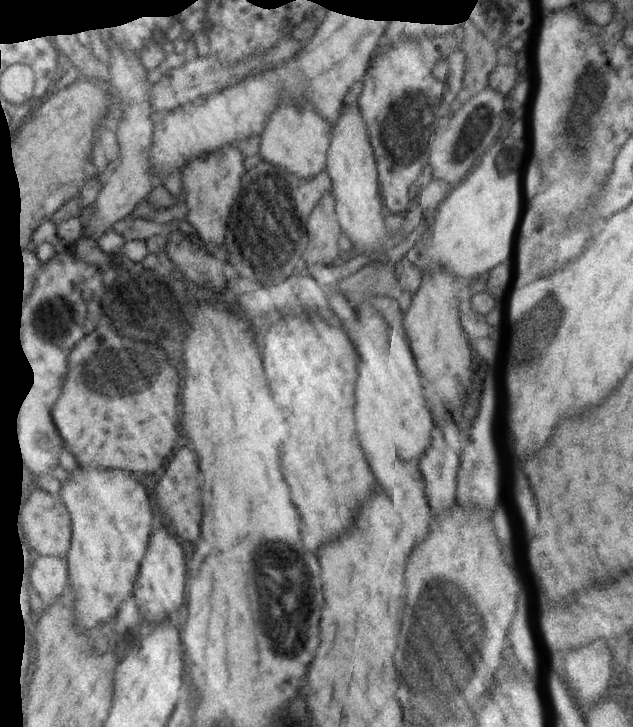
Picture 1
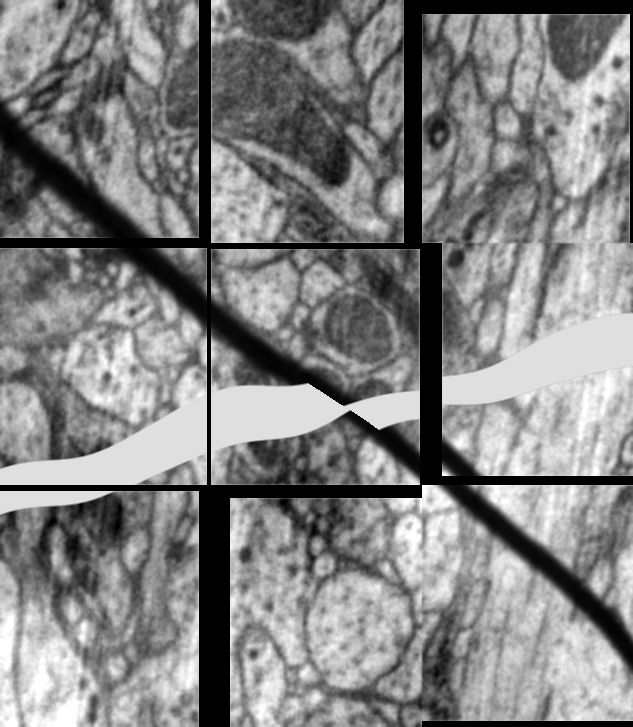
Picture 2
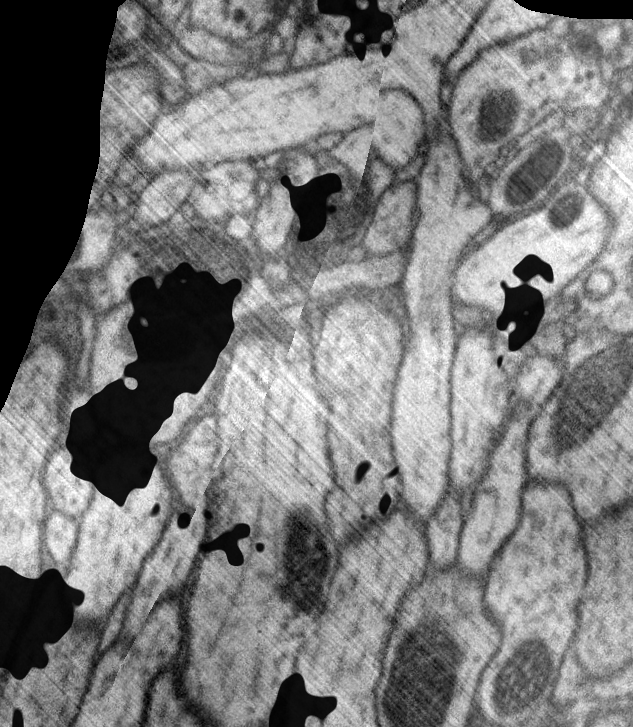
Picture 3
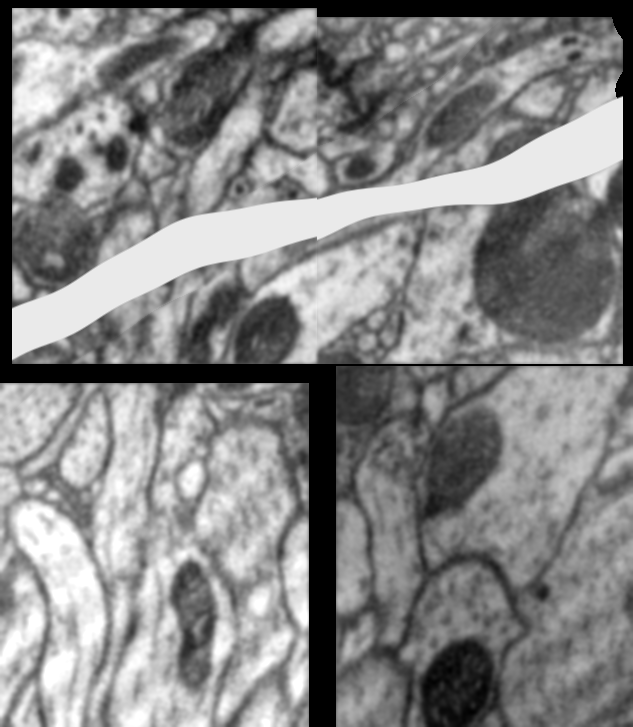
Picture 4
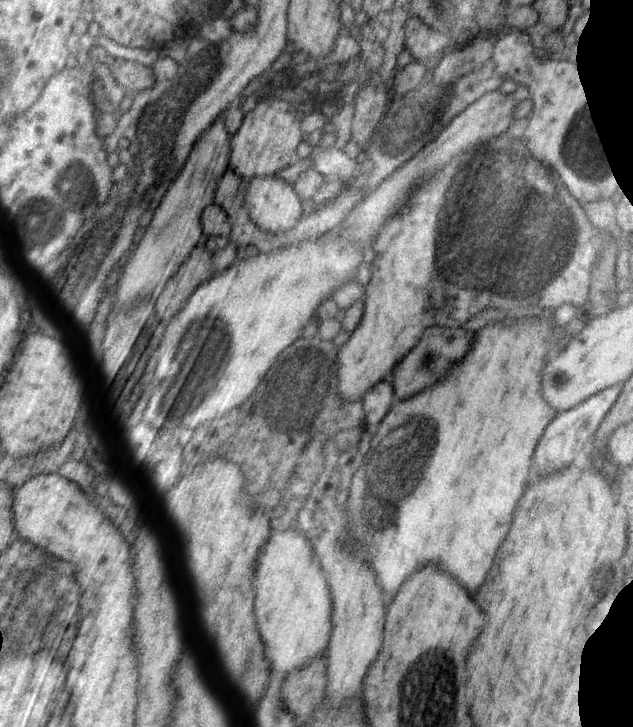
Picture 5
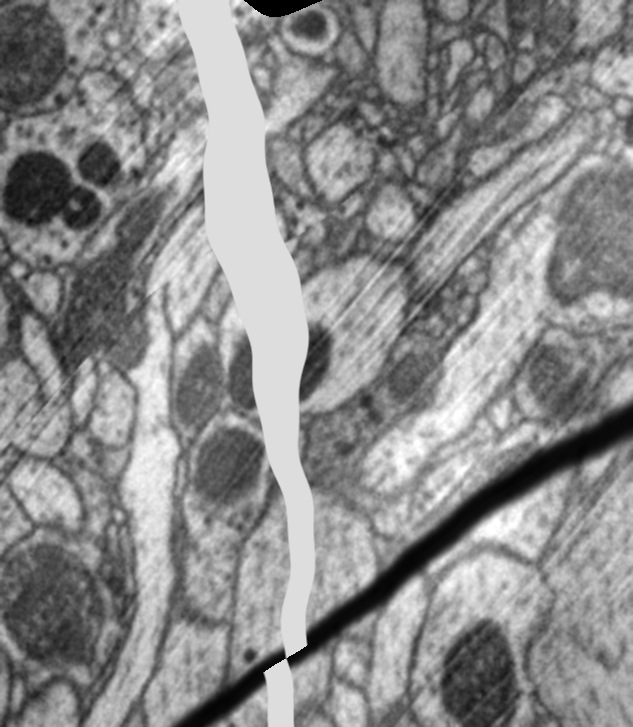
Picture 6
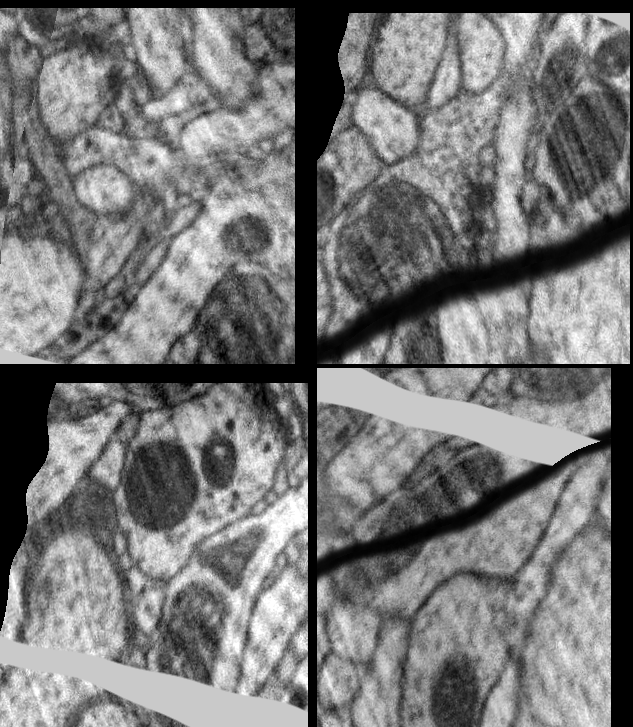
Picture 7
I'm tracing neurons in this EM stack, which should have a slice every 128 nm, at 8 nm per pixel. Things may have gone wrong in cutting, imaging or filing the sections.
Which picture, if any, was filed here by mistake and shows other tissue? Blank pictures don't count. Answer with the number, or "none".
2

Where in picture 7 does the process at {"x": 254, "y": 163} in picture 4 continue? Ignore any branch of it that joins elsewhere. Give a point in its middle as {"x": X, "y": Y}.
{"x": 103, "y": 189}

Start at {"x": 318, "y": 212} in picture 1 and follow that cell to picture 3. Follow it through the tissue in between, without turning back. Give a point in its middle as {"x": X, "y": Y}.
{"x": 391, "y": 229}

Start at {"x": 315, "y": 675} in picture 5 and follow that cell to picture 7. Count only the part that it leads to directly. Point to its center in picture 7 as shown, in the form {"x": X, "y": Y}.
{"x": 338, "y": 682}

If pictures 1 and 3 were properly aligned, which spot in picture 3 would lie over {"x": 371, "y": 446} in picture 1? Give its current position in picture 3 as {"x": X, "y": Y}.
{"x": 403, "y": 417}

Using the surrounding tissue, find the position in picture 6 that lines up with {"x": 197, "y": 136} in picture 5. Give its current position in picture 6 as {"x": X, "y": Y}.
{"x": 283, "y": 138}

